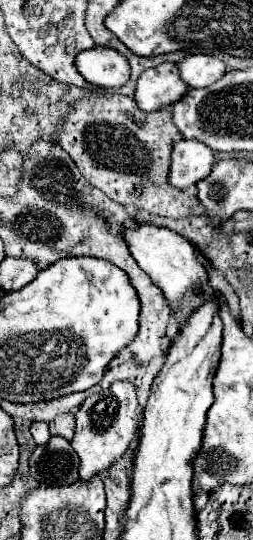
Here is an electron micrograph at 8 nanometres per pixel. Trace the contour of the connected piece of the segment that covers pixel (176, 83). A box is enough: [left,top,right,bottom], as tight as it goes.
[135,63,187,111]

